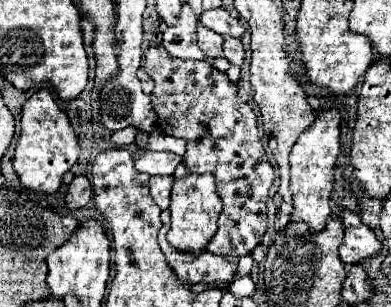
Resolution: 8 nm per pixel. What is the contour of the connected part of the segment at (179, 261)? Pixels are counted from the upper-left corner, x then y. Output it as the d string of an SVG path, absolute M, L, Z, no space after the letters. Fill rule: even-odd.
M163 225L159 229L159 247L167 257L167 263L171 265L171 269L177 273L177 277L181 281L187 283L223 283L223 285L231 285L235 279L235 269L233 265L221 257L221 255L213 255L213 253L203 253L203 257L183 257L183 253L179 253L177 249L171 249L171 245L165 239L167 233L167 225Z

